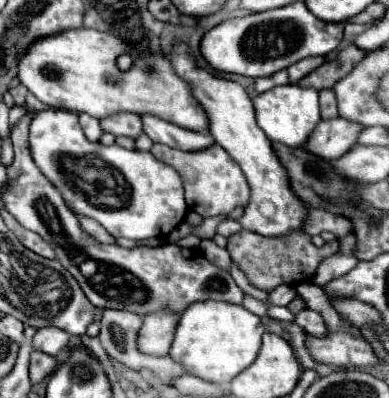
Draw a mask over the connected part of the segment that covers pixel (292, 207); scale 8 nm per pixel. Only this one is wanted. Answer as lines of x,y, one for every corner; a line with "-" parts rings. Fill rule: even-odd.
177,44
173,48
171,58
181,78
185,78
187,82
193,82
193,94
197,94
197,100
201,102
201,106
205,106
205,112
209,114
209,120
211,120
209,134
215,138
219,146
227,150
227,154
241,166
243,174
247,176
247,182
251,186
251,200
243,216
239,218
243,228
269,238
285,236
291,232
303,232
309,210
293,192
287,168
281,164
269,138
265,138
263,130
257,126
253,102
243,90
243,86
229,80
215,78
207,70
197,68
185,44

